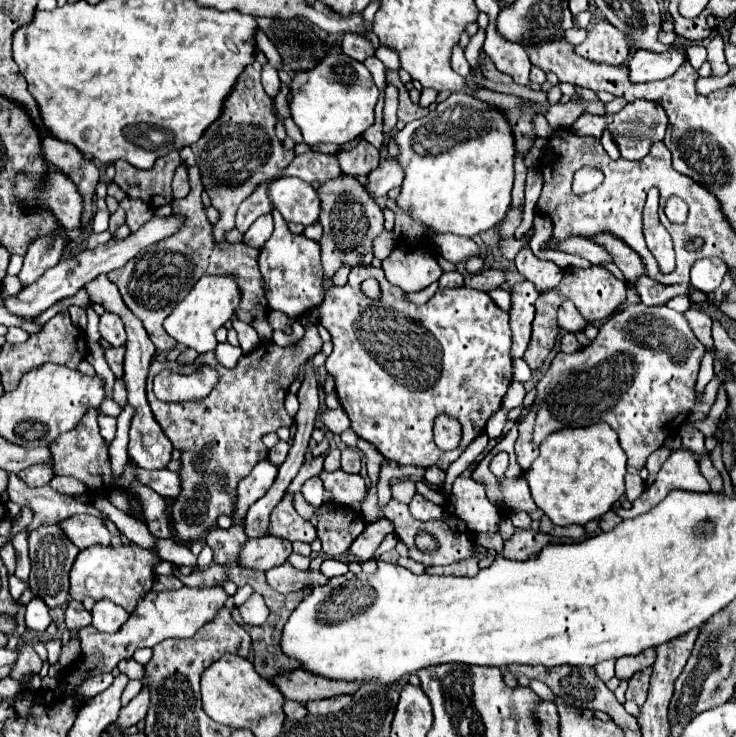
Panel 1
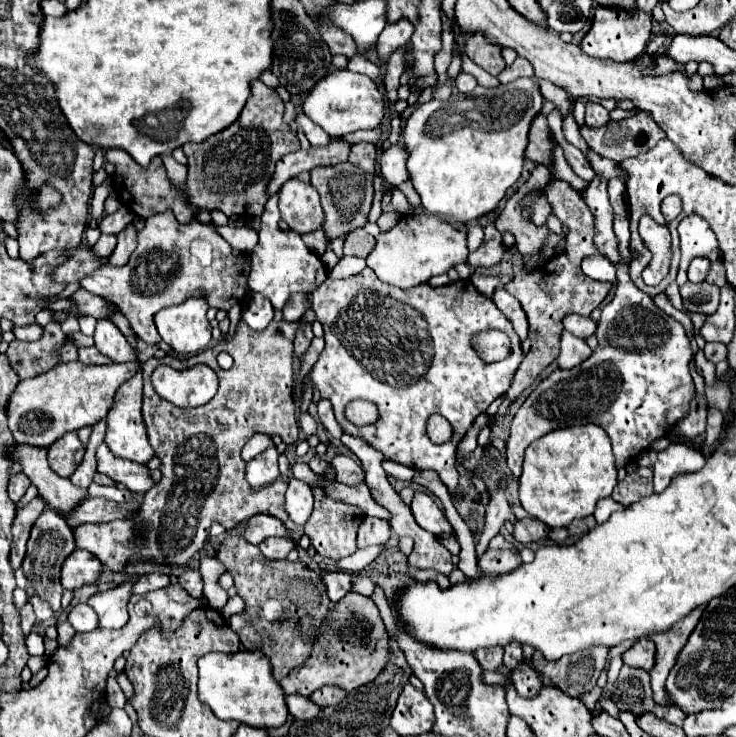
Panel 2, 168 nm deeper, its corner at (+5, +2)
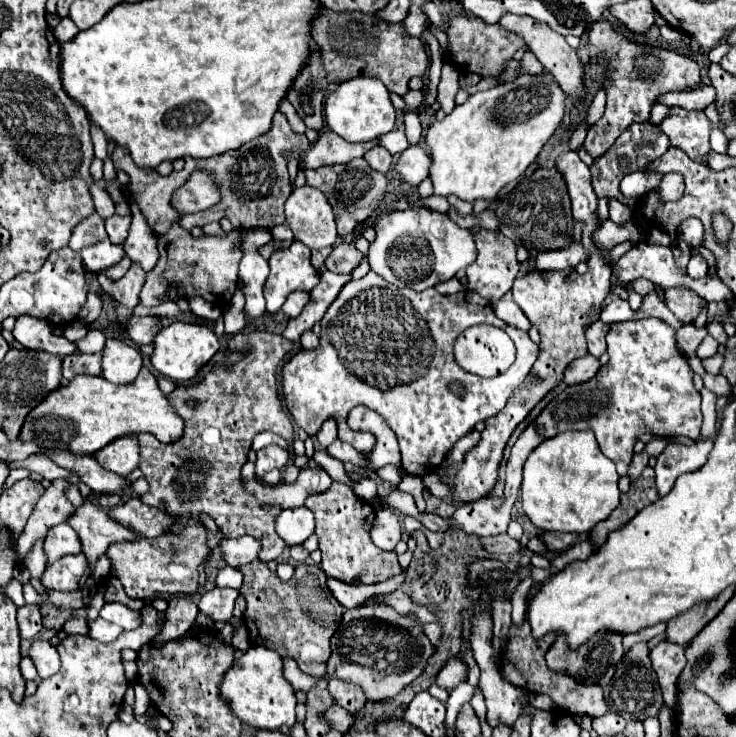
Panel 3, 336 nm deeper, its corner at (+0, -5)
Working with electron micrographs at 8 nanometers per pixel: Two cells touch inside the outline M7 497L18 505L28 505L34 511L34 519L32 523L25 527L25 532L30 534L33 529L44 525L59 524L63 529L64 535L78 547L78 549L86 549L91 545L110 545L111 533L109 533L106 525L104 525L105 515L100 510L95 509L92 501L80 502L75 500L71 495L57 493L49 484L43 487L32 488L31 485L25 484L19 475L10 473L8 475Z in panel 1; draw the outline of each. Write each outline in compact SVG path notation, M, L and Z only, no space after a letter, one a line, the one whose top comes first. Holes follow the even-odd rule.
M12 473L7 480L7 497L18 505L32 507L34 511L32 523L25 527L27 534L37 527L60 524L60 521L67 520L67 517L79 514L105 518L100 510L95 509L92 501L80 502L71 495L57 493L49 484L32 488L31 485L25 484L19 475Z
M79 514L60 521L59 527L63 529L64 535L81 550L91 545L110 545L111 533L104 523L104 520L99 517Z

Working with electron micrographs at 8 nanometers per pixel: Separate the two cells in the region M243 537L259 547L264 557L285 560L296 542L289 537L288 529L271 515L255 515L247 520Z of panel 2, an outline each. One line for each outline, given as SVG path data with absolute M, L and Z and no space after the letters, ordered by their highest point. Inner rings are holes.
M255 515L247 520L243 537L247 542L258 546L269 537L289 537L288 529L279 519L271 515Z
M269 537L258 545L264 557L271 560L285 560L296 542L291 537Z

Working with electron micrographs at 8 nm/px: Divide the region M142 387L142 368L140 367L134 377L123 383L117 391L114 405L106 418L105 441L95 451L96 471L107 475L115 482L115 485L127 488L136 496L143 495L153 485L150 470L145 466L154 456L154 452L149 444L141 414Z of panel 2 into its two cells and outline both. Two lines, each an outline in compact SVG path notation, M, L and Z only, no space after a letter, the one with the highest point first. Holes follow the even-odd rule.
M140 367L134 377L123 383L121 388L117 391L114 405L111 407L111 410L109 410L109 414L106 418L107 432L105 432L104 442L115 457L135 461L135 463L139 464L147 464L154 456L154 452L151 448L151 444L149 444L147 431L141 414L142 387L142 368Z
M104 442L96 448L95 457L97 462L97 472L110 477L115 485L127 488L136 496L143 495L151 489L153 481L150 470L145 464L135 463L115 457Z

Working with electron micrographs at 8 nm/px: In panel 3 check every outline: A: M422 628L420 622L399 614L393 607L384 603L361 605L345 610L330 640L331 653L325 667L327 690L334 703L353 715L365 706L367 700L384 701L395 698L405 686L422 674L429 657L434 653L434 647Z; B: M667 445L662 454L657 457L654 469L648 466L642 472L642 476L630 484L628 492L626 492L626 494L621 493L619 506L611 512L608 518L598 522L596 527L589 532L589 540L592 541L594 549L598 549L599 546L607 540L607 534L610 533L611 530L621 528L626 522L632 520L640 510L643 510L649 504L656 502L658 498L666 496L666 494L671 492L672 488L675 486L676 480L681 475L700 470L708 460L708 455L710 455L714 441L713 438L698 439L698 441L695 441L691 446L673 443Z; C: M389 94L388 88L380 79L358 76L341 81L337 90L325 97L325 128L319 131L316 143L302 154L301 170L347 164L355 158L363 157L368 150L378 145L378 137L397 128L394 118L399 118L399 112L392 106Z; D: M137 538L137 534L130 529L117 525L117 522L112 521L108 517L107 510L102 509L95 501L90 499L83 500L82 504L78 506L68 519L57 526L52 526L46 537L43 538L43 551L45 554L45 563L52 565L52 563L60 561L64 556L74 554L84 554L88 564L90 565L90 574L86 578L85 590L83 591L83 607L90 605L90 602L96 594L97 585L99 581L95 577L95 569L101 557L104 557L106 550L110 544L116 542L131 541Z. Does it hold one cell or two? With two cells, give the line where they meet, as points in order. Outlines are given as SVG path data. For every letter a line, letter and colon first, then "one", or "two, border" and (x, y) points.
A: two, border (327, 681), (334, 678), (349, 681), (356, 685), (367, 699)
B: two, border (653, 469), (654, 484), (660, 497)
C: two, border (325, 128), (331, 129), (349, 142), (376, 139)
D: two, border (65, 522), (77, 533), (81, 552)

